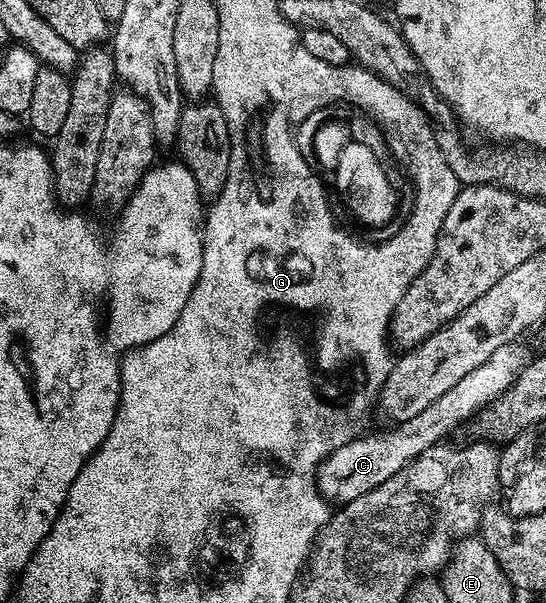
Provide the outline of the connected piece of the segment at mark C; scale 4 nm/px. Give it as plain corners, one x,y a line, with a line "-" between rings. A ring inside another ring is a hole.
517,341
502,345
502,349
494,349
494,353
478,369
466,373
454,389
442,393
434,405
426,405
418,417
410,417
404,423
397,423
382,435
368,435
350,440
336,451
324,458
320,470
316,472
316,484
320,494
336,505
354,501
354,497
362,497
362,493
370,493
370,489
378,489
382,481
390,481
398,469
410,465
426,449
437,446
449,438
455,427
479,415
483,407
491,407
506,389
510,389
520,375
520,371
530,362
530,354
523,347
523,342
-
336,502
336,503
335,503

